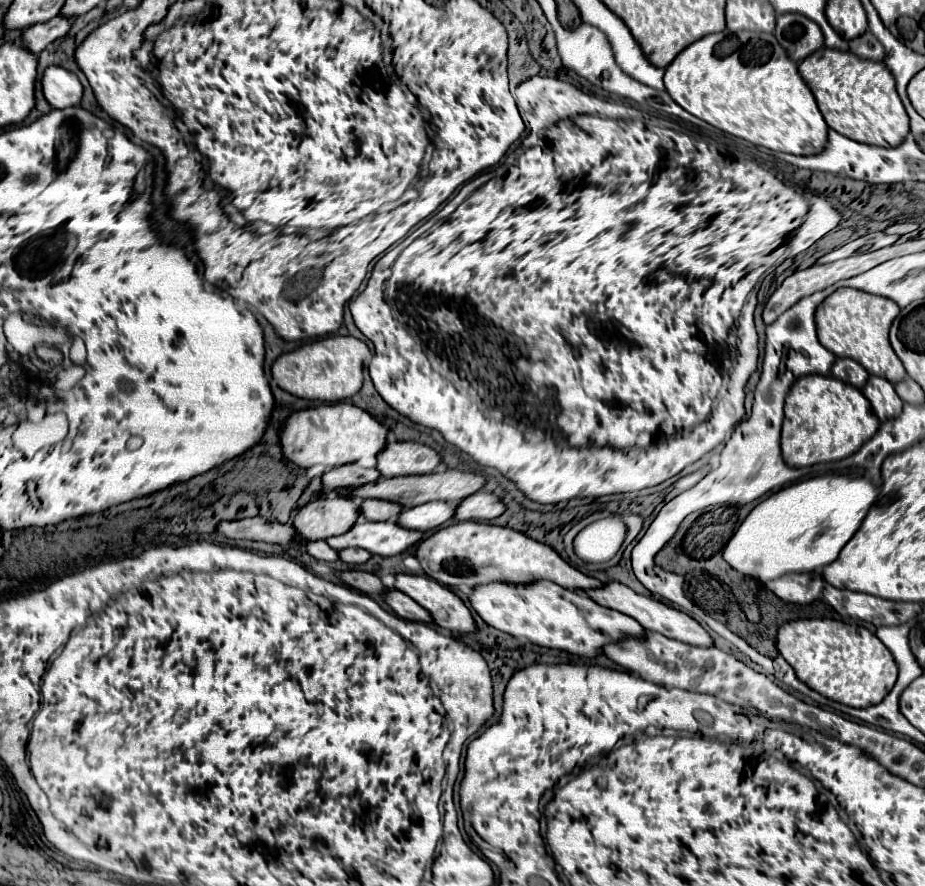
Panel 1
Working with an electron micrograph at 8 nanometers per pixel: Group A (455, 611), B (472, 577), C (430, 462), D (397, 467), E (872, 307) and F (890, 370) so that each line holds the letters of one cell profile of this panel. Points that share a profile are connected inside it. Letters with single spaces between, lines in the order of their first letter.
A
B
C D
E F

